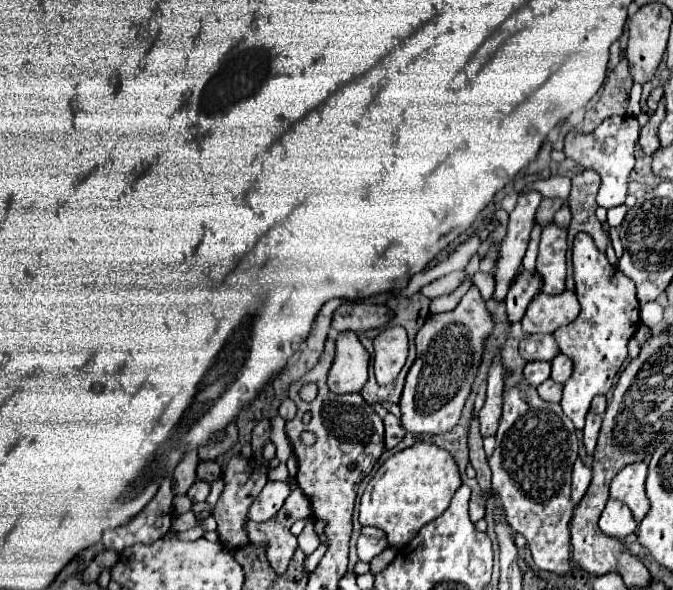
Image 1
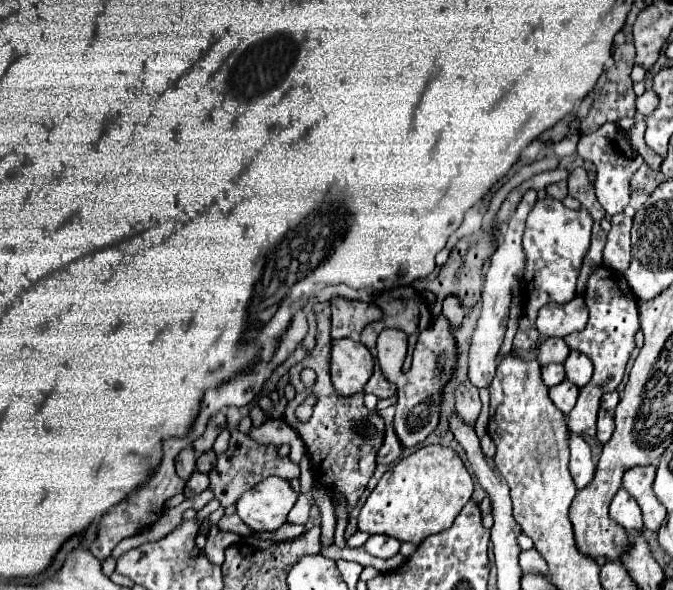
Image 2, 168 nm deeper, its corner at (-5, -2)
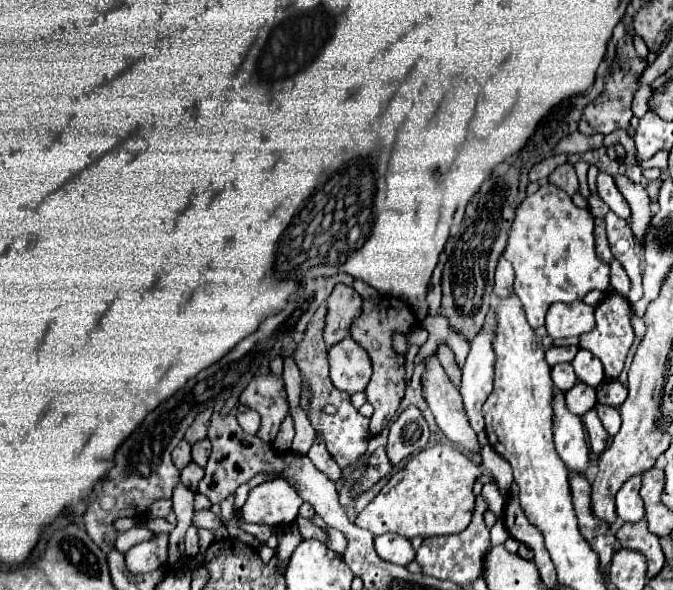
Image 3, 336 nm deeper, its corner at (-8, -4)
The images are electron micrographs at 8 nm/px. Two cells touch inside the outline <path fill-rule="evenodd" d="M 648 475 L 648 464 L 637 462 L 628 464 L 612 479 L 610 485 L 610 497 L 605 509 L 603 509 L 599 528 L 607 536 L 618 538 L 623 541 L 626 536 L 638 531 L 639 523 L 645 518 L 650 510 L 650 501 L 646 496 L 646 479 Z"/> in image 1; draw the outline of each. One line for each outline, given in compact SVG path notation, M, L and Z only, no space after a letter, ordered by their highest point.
M637 462L628 464L612 479L610 498L615 498L629 506L633 518L638 523L650 510L650 501L646 496L648 464Z
M609 497L607 505L601 513L598 525L607 536L623 541L626 536L638 531L639 523L633 518L629 506Z

